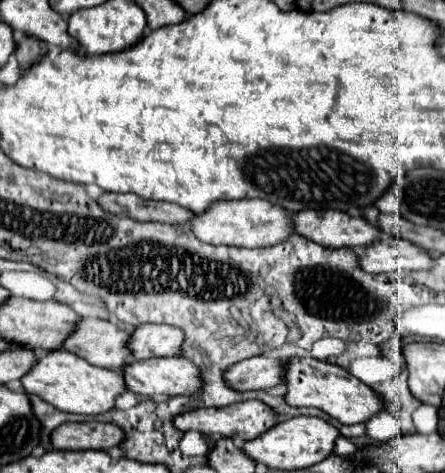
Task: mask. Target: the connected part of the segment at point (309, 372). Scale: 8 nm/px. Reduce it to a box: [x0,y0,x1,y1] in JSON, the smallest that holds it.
[285,356,385,424]

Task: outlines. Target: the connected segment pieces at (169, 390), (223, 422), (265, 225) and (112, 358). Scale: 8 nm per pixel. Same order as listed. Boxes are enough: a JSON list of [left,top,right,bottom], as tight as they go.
[[125,358,203,398],[175,400,279,440],[189,200,293,248],[65,318,133,368]]

